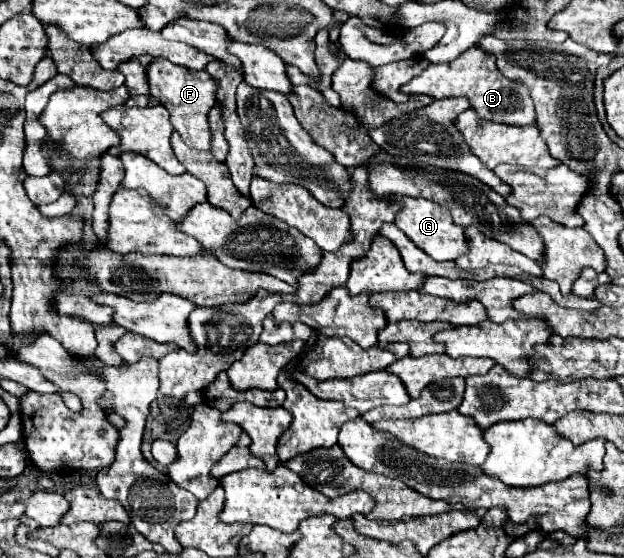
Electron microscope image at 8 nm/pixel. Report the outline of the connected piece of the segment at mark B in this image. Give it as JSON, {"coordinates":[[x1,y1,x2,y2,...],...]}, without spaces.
{"coordinates":[[471,47,461,53,457,59,441,65,429,65,419,77,401,87,403,93,409,95,429,95,433,99,449,99,449,97,465,97,471,103,471,109,487,121,505,123,525,127,533,123,535,111,529,91,521,83,513,83,501,73,497,73,495,57,487,57,479,47]]}

